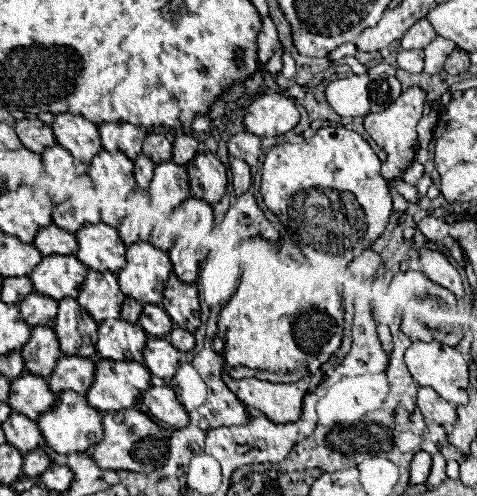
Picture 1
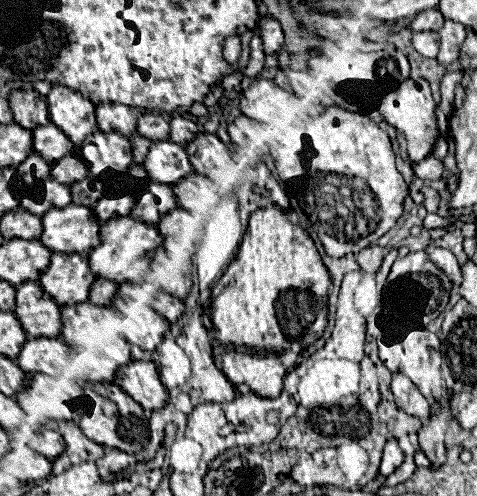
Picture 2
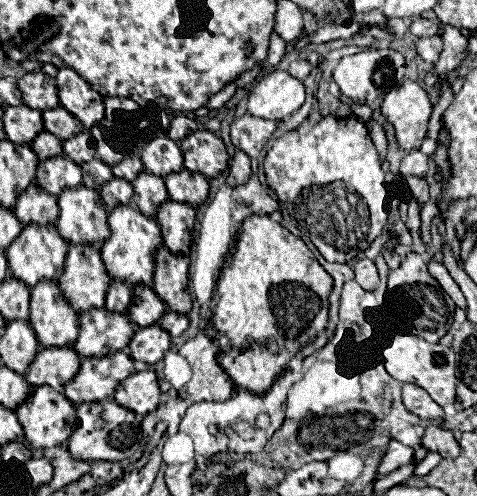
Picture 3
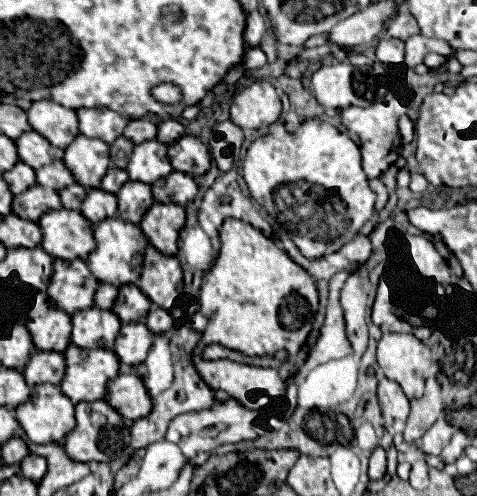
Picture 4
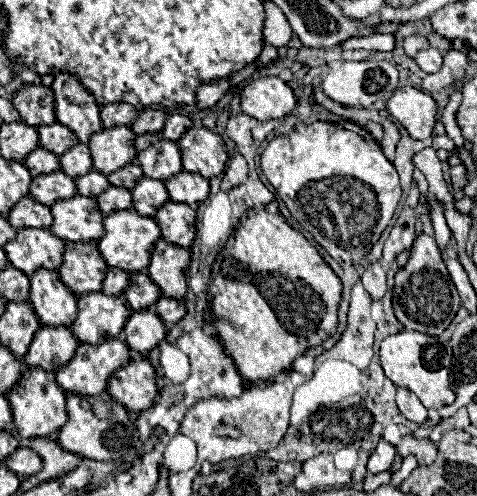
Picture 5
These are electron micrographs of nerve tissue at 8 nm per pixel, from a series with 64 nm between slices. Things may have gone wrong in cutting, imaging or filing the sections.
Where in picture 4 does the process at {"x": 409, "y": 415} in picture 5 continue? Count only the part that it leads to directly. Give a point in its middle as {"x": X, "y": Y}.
{"x": 392, "y": 402}

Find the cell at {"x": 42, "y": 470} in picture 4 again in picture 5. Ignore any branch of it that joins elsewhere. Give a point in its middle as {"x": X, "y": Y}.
{"x": 24, "y": 463}

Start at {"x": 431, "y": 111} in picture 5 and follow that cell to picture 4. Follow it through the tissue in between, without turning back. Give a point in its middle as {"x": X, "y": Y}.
{"x": 380, "y": 140}

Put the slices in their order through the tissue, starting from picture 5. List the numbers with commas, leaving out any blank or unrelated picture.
5, 3, 2, 1, 4

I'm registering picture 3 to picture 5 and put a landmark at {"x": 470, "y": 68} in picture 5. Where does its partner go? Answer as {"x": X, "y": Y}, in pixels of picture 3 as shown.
{"x": 475, "y": 59}

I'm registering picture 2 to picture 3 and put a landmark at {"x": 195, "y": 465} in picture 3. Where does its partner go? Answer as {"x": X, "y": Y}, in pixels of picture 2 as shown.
{"x": 206, "y": 471}

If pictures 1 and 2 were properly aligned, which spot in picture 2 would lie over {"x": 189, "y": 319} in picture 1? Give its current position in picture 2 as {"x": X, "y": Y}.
{"x": 179, "y": 283}

